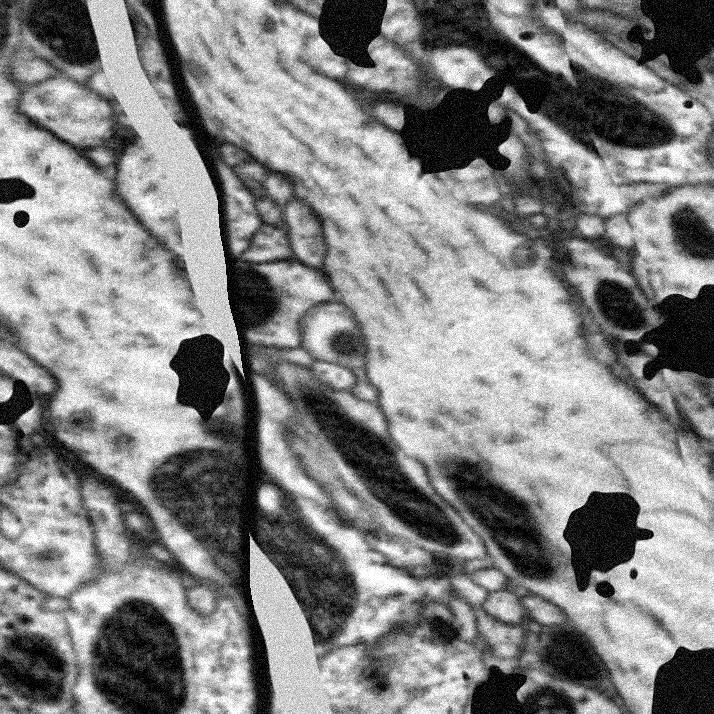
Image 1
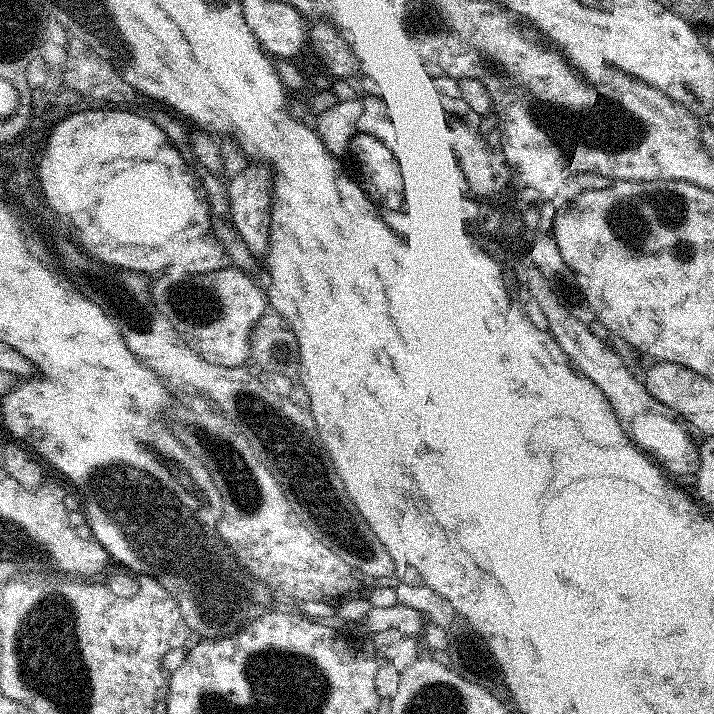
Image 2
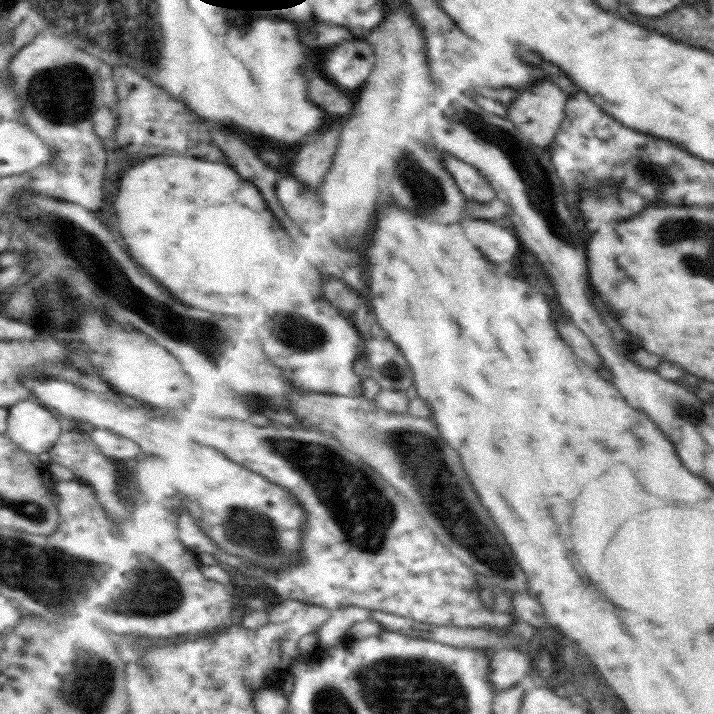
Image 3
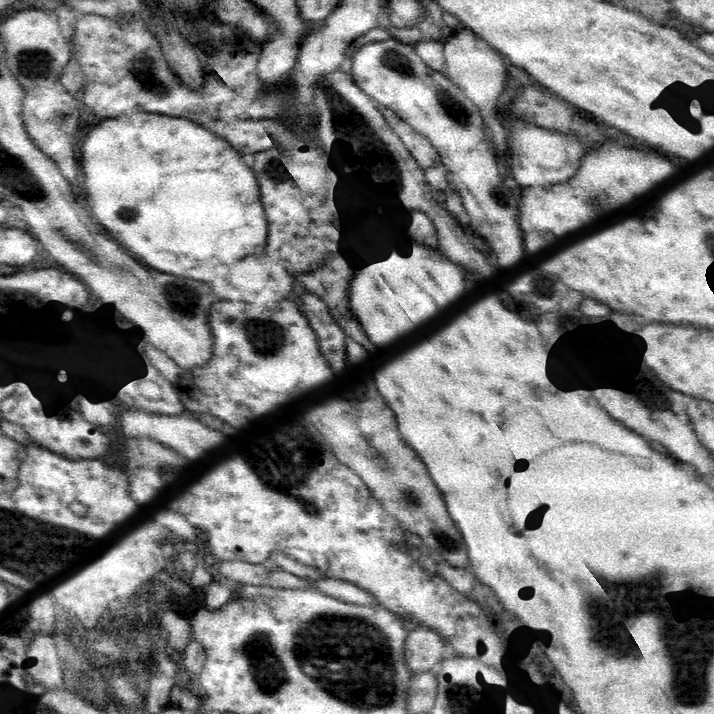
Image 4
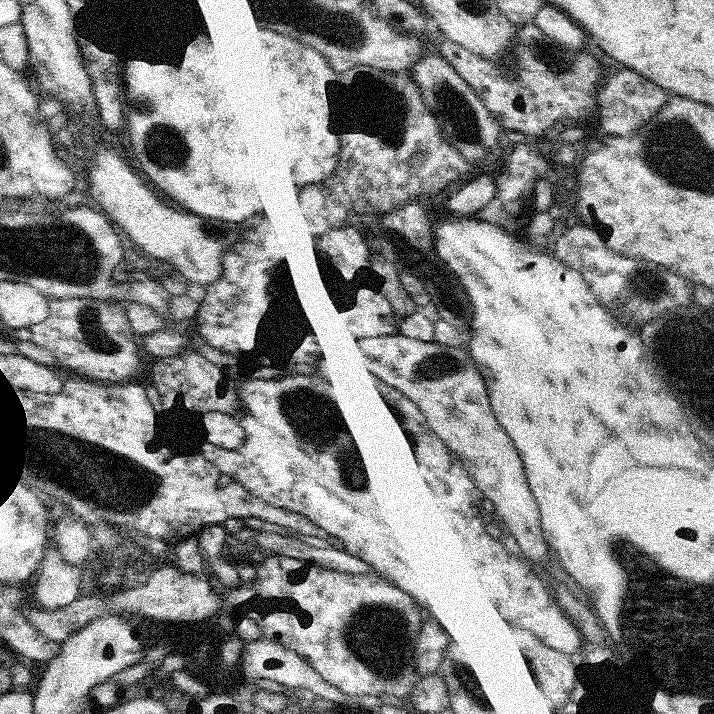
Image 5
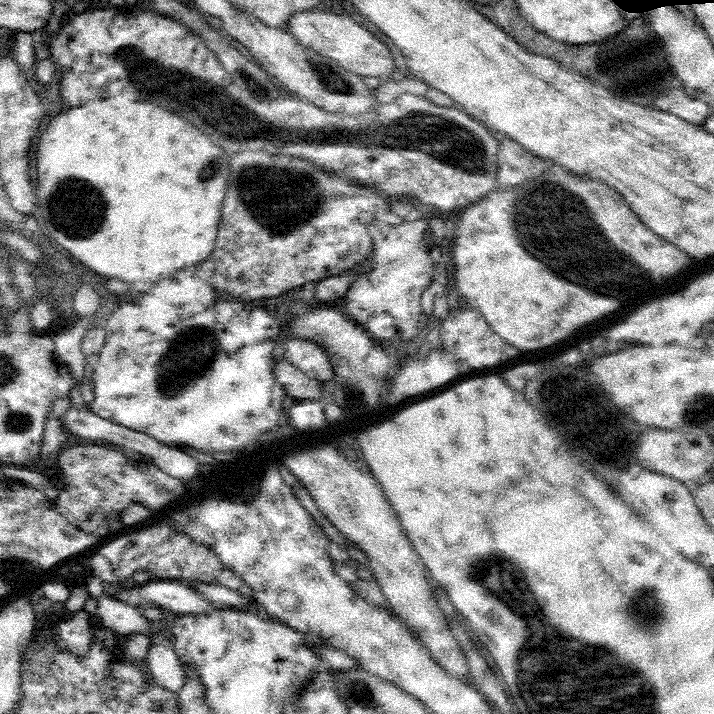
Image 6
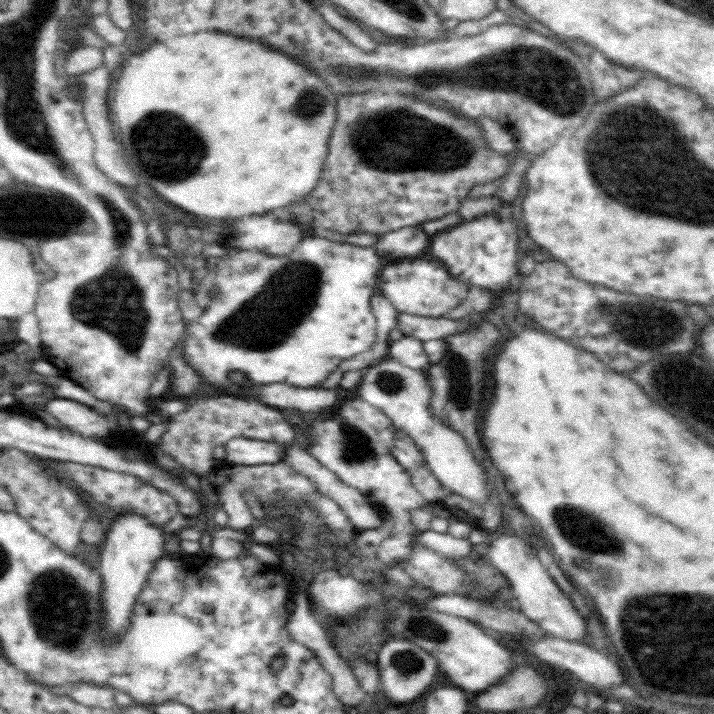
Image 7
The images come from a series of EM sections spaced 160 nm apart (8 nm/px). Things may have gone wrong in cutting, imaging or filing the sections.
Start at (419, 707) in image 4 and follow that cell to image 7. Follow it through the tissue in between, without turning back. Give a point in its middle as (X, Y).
(446, 704)

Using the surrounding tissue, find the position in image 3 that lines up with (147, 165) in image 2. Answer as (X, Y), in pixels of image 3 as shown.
(222, 209)

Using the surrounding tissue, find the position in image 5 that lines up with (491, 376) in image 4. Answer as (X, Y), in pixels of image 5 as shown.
(587, 381)

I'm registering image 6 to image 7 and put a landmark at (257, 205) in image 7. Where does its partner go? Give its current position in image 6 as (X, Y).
(160, 266)

